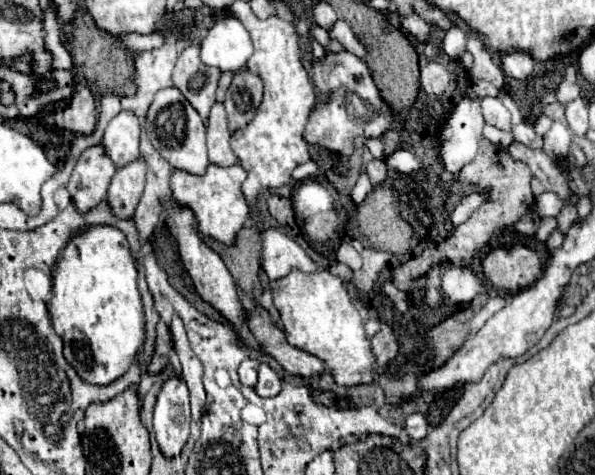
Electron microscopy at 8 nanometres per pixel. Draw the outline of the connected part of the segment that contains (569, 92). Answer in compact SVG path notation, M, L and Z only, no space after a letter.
M569 65L567 69L565 69L565 75L563 75L563 81L559 83L559 87L557 87L557 99L563 103L563 105L567 105L569 101L573 101L573 99L577 99L579 97L579 83L577 83L577 71L575 71L575 67L573 65Z

